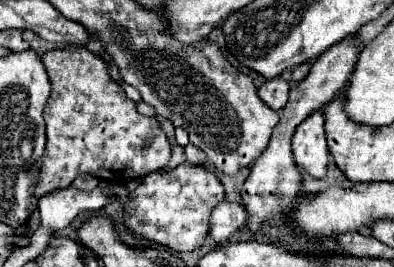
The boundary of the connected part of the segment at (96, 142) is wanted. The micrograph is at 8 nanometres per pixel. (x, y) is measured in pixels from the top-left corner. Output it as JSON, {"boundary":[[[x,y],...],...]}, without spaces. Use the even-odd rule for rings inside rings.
{"boundary":[[[64,47],[64,49],[50,49],[46,51],[40,61],[46,67],[46,73],[52,83],[50,99],[44,107],[44,121],[46,121],[46,151],[42,159],[40,179],[34,187],[36,197],[44,197],[50,191],[70,187],[72,181],[82,175],[90,173],[102,181],[108,183],[122,183],[128,179],[136,179],[148,173],[154,173],[168,165],[172,147],[168,143],[166,133],[160,129],[156,119],[148,119],[138,113],[136,103],[126,97],[122,87],[110,77],[108,65],[88,49],[76,49],[76,47]],[[144,143],[150,143],[146,149]]]}

